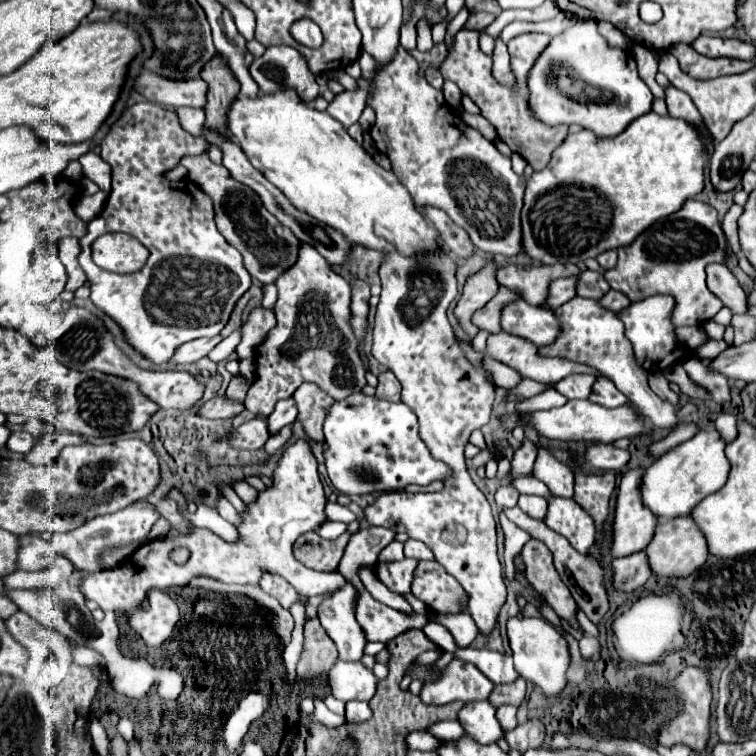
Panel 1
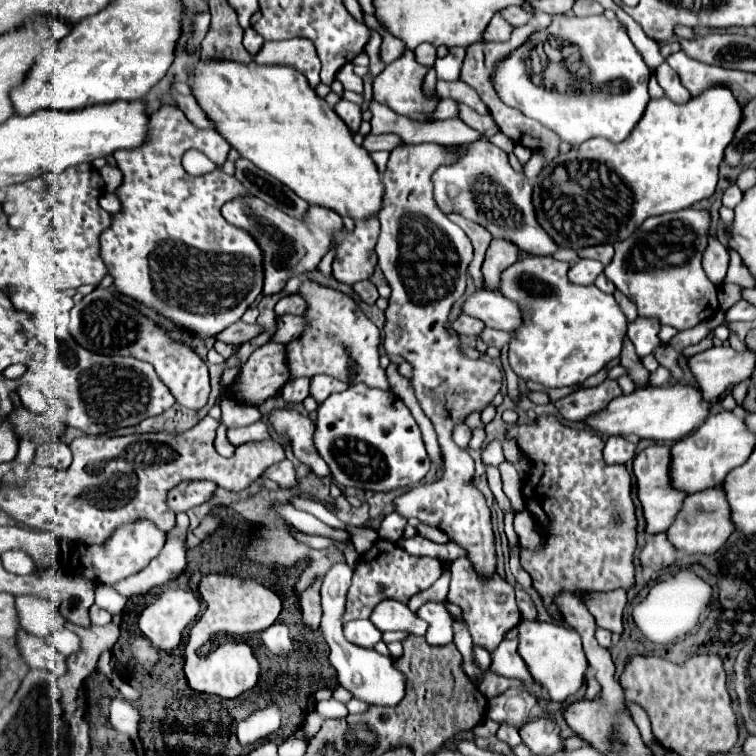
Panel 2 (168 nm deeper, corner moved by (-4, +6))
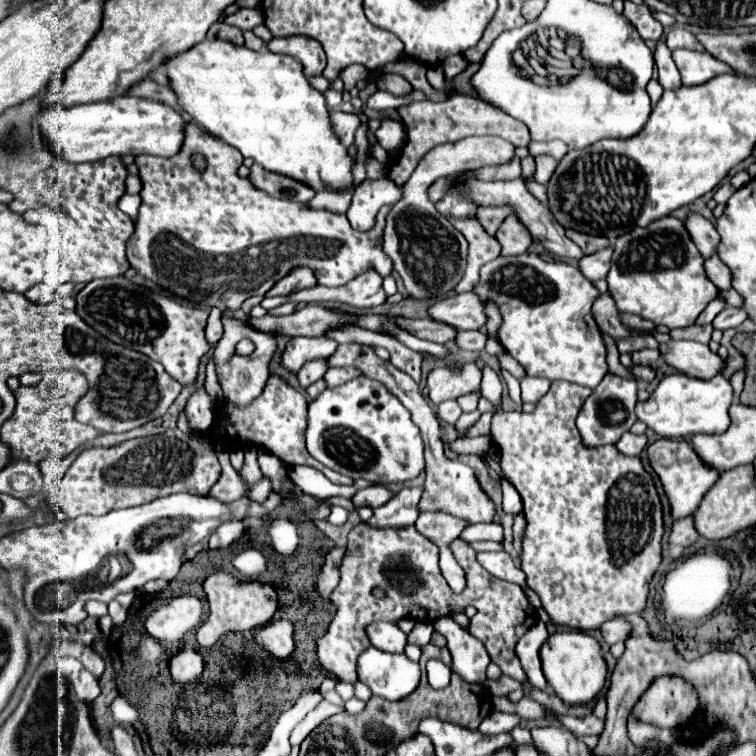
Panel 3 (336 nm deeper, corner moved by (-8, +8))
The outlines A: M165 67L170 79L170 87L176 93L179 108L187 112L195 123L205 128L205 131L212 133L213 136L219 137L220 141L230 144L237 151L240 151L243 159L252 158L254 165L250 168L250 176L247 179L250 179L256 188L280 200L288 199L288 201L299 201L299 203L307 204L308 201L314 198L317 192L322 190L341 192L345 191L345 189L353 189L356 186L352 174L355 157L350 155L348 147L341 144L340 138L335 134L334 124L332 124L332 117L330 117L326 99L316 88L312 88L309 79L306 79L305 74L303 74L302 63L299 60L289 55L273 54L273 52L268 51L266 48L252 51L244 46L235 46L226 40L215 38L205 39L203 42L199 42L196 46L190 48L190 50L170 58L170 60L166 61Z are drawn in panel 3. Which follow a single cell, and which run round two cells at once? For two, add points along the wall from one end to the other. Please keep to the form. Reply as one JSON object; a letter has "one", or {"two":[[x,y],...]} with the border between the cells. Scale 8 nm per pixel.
{"A":{"two":[[254,164],[259,164],[268,171],[276,171],[291,176],[307,184],[316,193]]}}

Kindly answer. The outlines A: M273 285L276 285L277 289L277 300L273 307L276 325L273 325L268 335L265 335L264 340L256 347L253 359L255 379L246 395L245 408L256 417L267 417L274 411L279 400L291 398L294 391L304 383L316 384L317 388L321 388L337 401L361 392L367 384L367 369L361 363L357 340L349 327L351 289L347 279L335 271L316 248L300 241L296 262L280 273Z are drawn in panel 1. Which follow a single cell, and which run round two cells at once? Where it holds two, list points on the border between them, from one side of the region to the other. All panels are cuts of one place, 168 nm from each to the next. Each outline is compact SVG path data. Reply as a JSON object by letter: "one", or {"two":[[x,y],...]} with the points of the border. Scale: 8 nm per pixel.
{"A":"one"}

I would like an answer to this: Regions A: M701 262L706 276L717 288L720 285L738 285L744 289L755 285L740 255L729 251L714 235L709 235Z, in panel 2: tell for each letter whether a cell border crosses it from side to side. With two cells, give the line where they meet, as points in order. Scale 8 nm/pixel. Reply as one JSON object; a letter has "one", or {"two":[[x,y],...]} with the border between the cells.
{"A":{"two":[[729,251],[727,269],[722,280],[723,284]]}}

